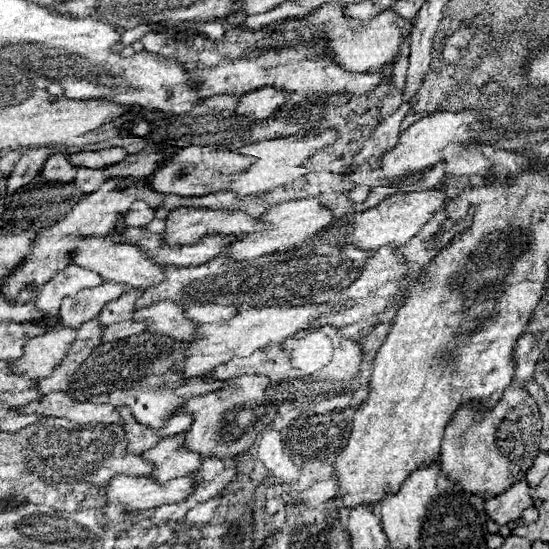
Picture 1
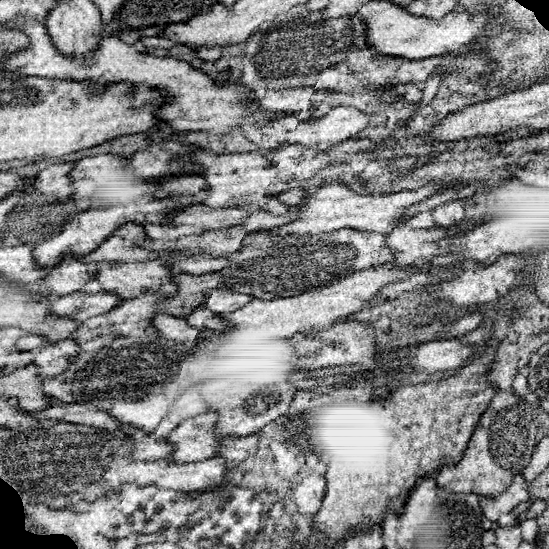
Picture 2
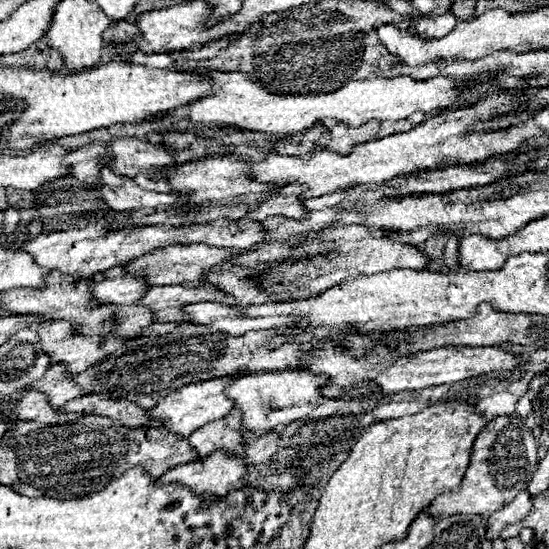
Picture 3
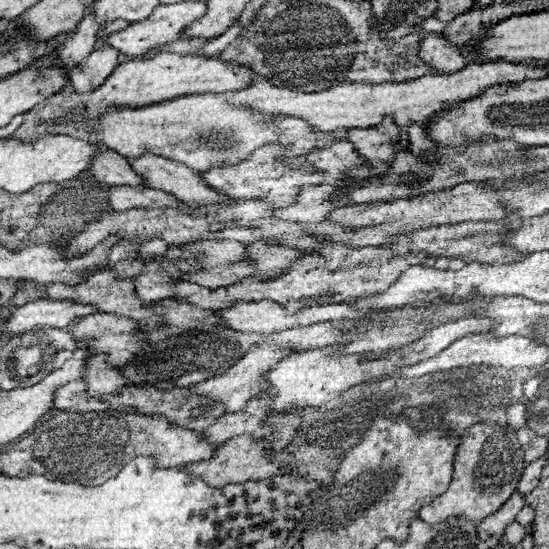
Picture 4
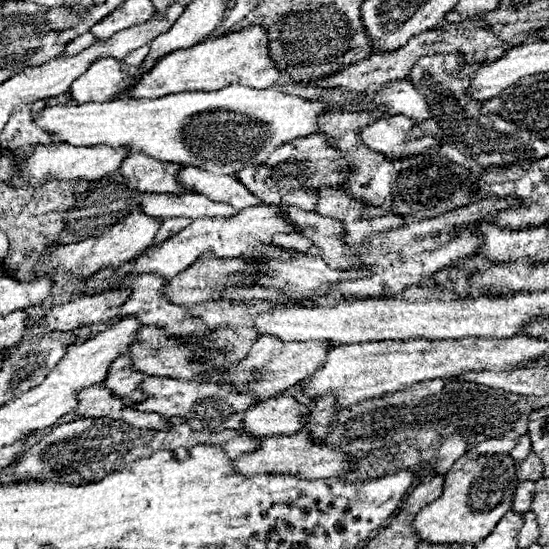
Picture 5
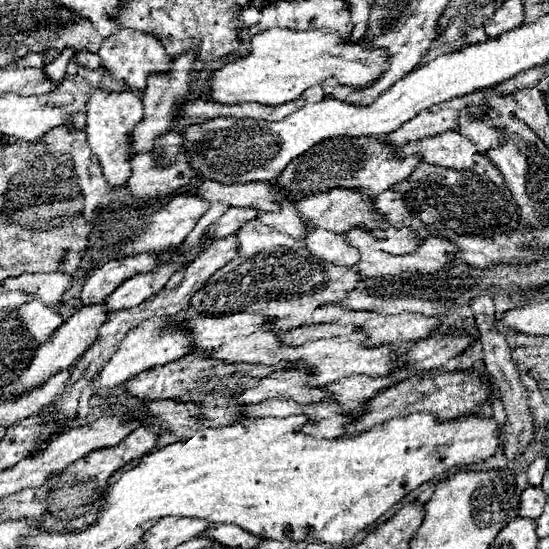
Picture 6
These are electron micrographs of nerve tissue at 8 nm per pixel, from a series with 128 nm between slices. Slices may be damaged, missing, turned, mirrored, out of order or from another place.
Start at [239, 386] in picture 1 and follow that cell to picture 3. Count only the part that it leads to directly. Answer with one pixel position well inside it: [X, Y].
[269, 401]

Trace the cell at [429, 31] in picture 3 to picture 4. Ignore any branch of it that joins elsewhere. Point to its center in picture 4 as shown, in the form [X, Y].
[436, 53]

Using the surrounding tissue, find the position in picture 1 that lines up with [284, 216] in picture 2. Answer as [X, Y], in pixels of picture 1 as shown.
[293, 229]

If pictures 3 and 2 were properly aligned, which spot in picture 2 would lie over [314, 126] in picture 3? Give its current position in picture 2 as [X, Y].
[315, 114]

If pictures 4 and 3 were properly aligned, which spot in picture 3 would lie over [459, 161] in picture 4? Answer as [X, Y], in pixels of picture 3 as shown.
[452, 159]

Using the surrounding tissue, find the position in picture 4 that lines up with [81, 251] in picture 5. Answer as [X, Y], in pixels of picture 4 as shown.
[71, 247]

